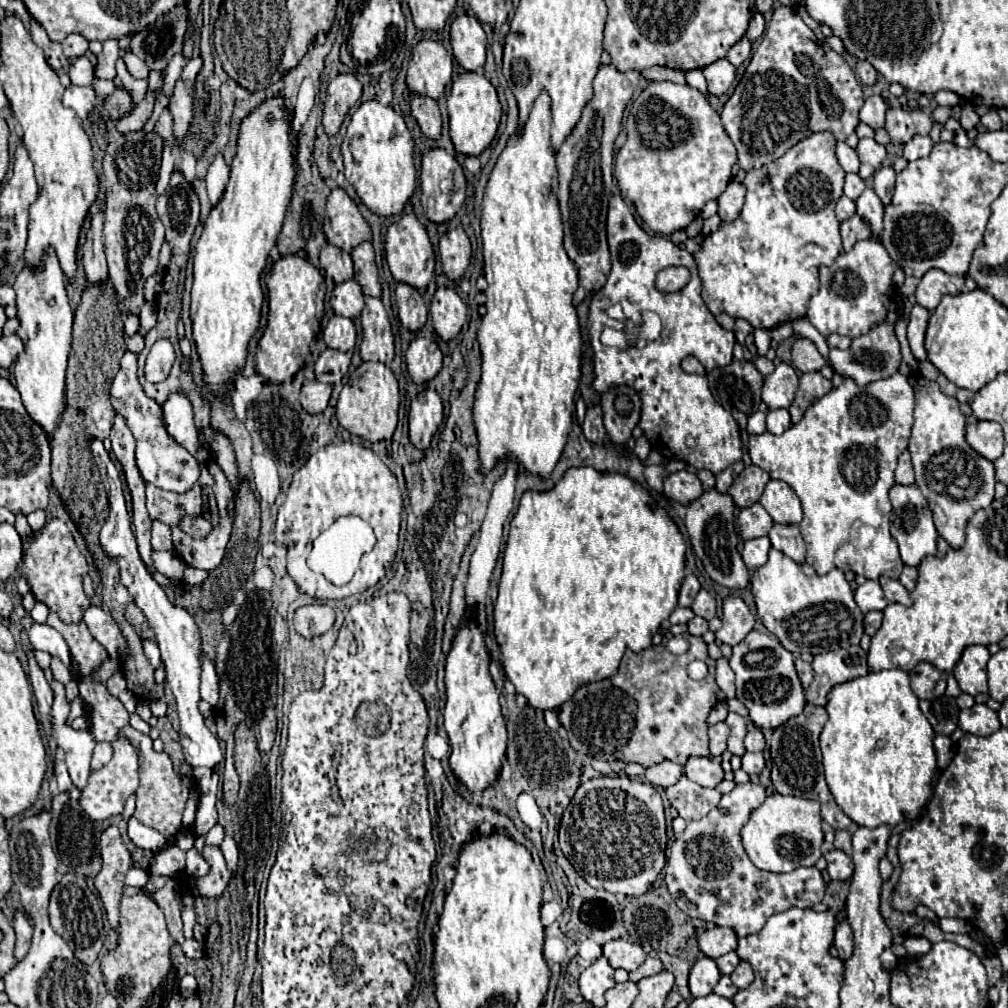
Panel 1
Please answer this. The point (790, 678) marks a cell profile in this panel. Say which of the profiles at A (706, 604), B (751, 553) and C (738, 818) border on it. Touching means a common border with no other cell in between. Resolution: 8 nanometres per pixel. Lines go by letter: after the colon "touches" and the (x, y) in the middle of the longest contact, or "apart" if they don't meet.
A: apart
B: apart
C: apart

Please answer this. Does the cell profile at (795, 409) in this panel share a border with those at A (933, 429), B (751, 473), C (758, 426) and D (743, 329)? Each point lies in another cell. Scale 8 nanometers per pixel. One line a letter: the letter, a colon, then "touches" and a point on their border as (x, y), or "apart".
A: apart
B: apart
C: apart
D: apart

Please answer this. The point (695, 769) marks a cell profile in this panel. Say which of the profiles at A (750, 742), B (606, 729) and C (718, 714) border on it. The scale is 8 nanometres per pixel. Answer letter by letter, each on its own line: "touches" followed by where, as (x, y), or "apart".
A: apart
B: touches (695, 756)
C: apart

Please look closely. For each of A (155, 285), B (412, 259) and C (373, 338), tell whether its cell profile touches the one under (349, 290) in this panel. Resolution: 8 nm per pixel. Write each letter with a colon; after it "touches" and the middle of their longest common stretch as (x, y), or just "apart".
A: apart
B: apart
C: touches (364, 305)

